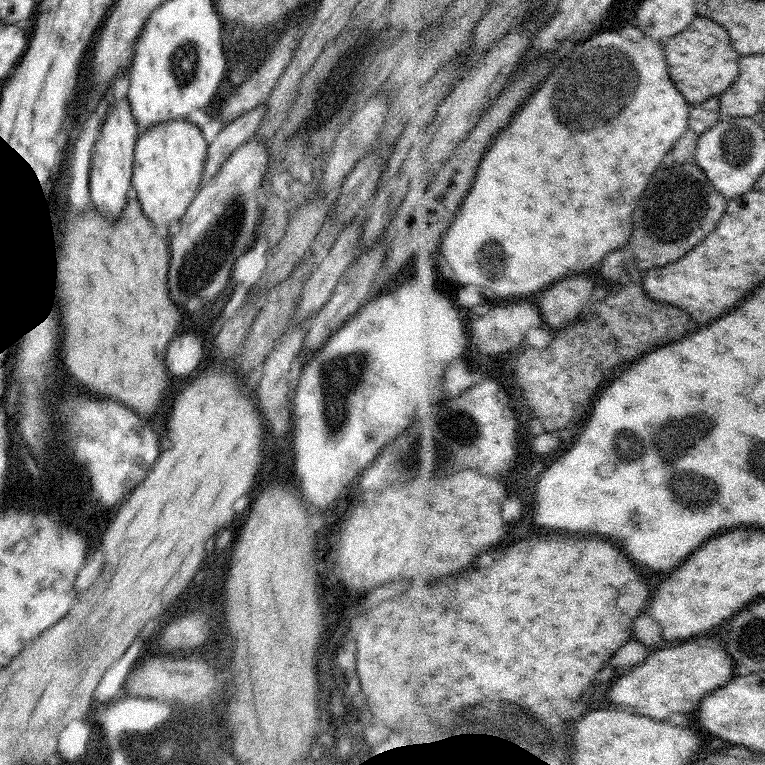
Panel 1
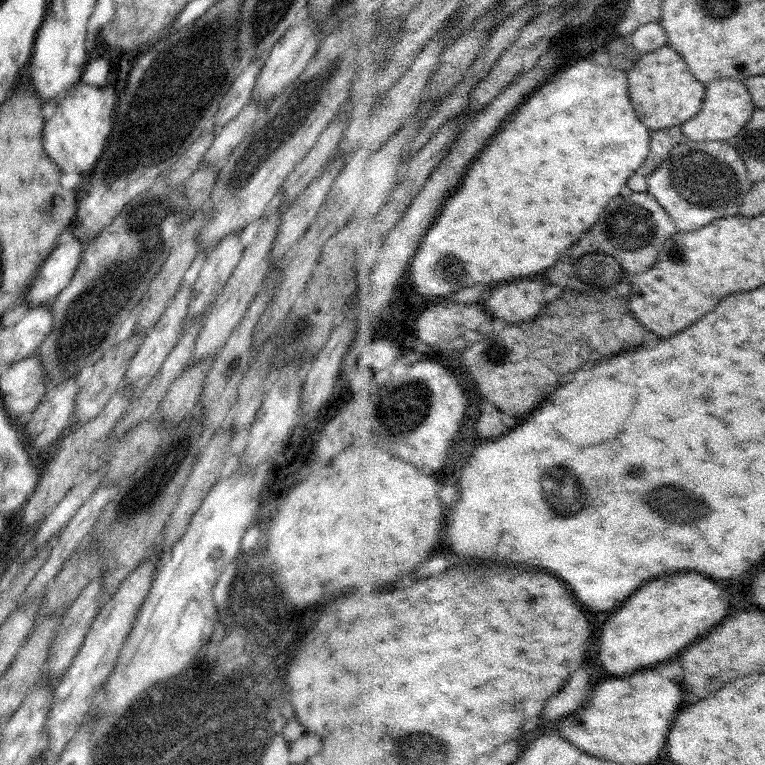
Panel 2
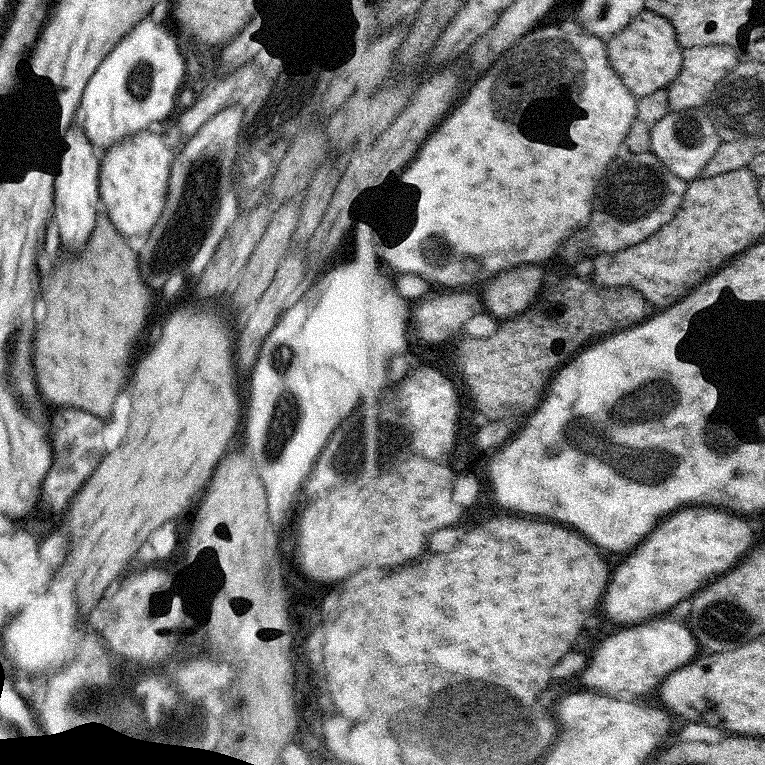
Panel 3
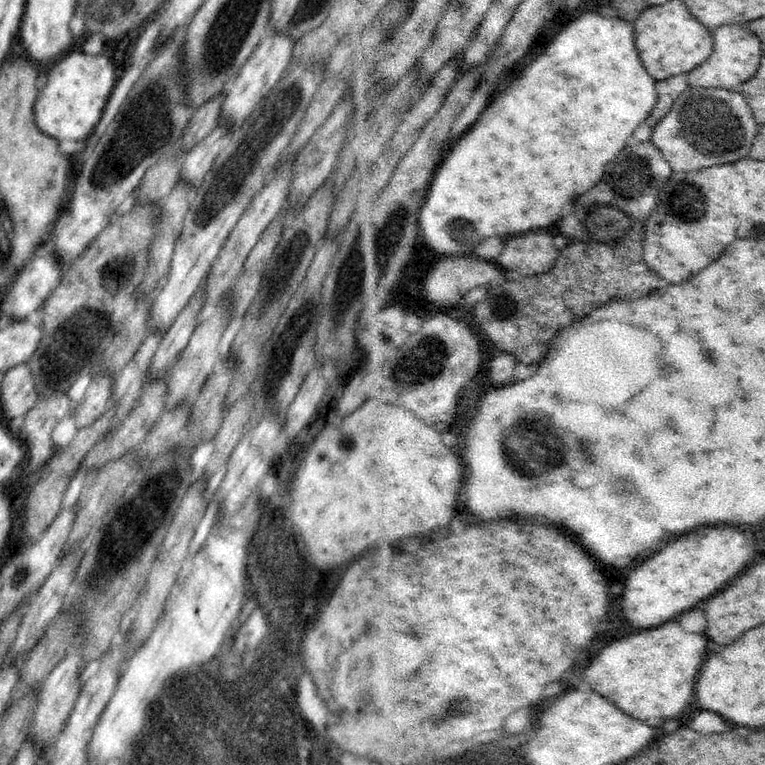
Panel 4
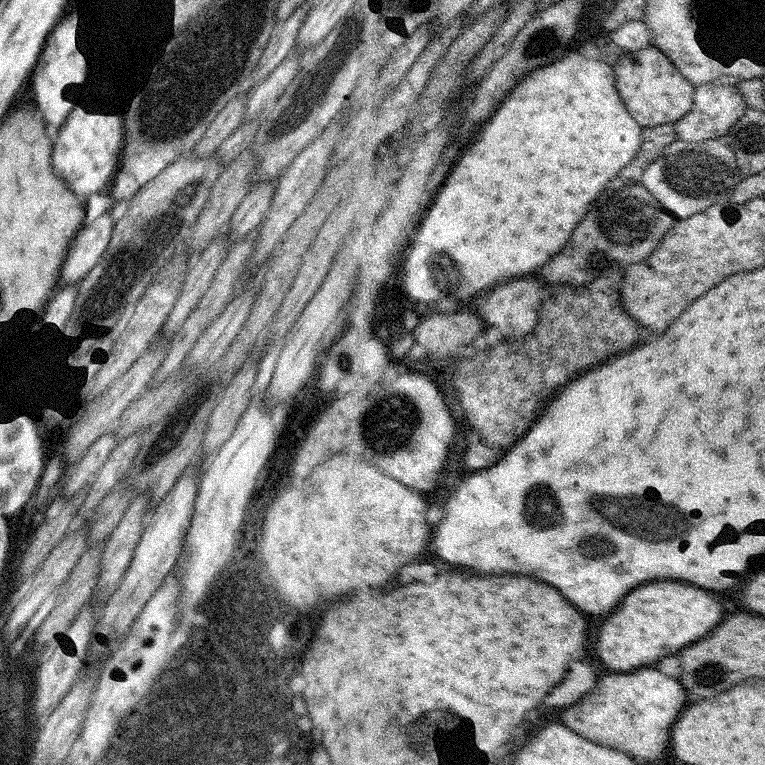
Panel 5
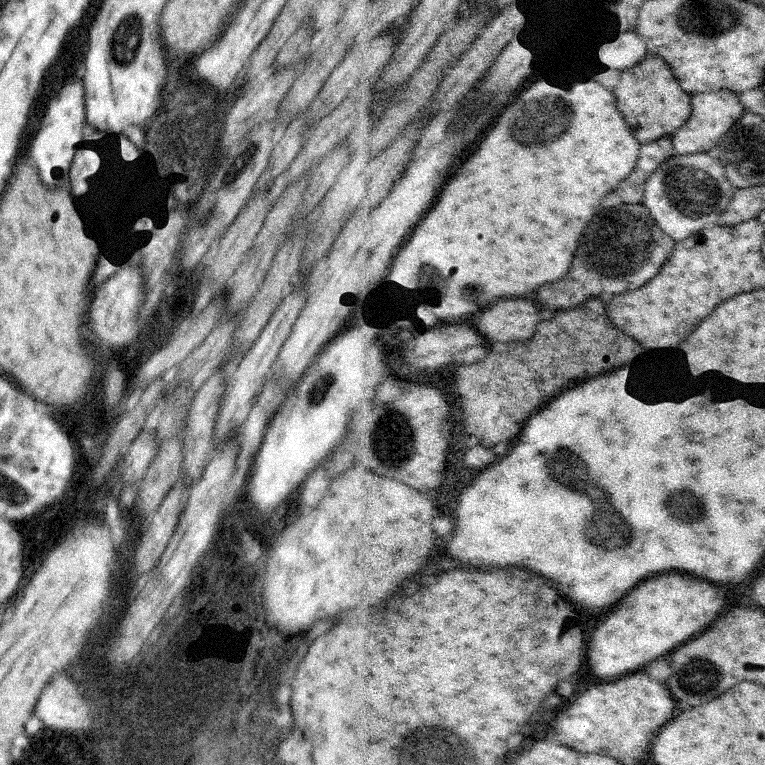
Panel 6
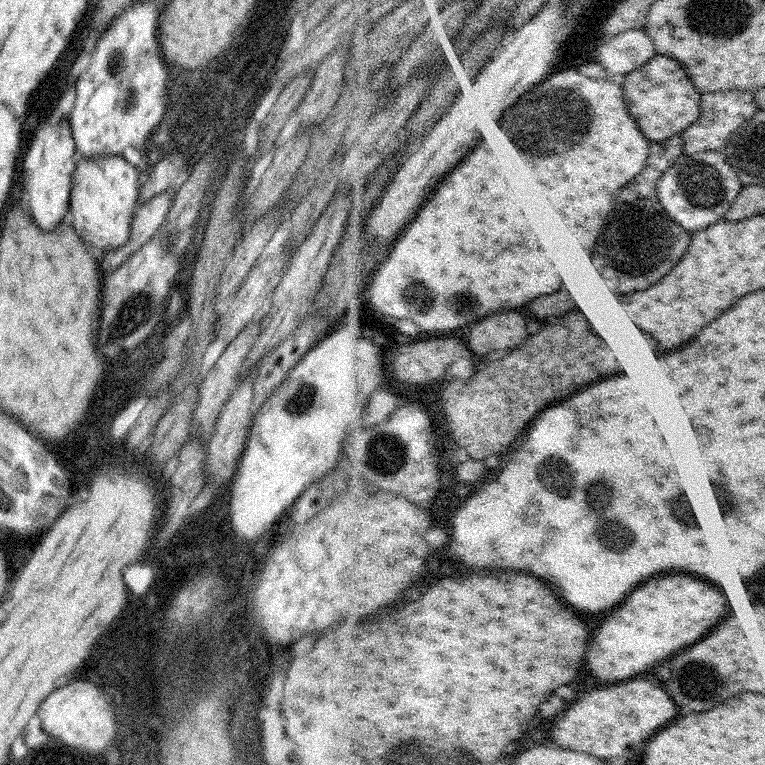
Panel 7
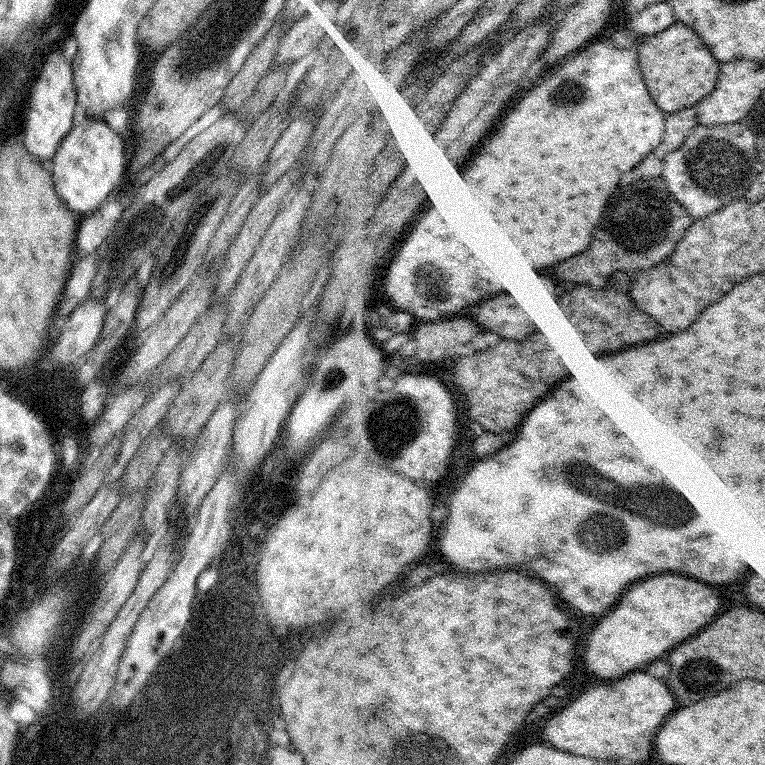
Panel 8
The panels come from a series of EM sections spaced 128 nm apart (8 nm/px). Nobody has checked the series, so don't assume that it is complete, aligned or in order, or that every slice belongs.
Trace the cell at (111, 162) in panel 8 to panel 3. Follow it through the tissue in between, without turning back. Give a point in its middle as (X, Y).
(134, 175)

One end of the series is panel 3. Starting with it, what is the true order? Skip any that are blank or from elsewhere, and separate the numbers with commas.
3, 1, 7, 6, 8, 5, 2, 4

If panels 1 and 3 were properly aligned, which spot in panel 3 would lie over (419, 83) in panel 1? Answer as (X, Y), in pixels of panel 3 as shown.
(365, 74)

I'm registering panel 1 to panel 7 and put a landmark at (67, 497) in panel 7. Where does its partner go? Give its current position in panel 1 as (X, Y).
(147, 455)

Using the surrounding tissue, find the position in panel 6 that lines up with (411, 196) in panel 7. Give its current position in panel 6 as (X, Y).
(419, 192)

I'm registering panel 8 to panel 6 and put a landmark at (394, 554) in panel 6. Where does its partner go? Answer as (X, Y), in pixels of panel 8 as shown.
(389, 556)

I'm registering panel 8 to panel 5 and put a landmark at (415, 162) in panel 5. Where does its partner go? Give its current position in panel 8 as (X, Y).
(406, 176)

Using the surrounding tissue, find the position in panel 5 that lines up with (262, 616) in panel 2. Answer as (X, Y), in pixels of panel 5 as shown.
(266, 609)

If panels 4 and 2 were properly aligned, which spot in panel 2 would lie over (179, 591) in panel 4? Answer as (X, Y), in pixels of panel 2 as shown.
(157, 611)

